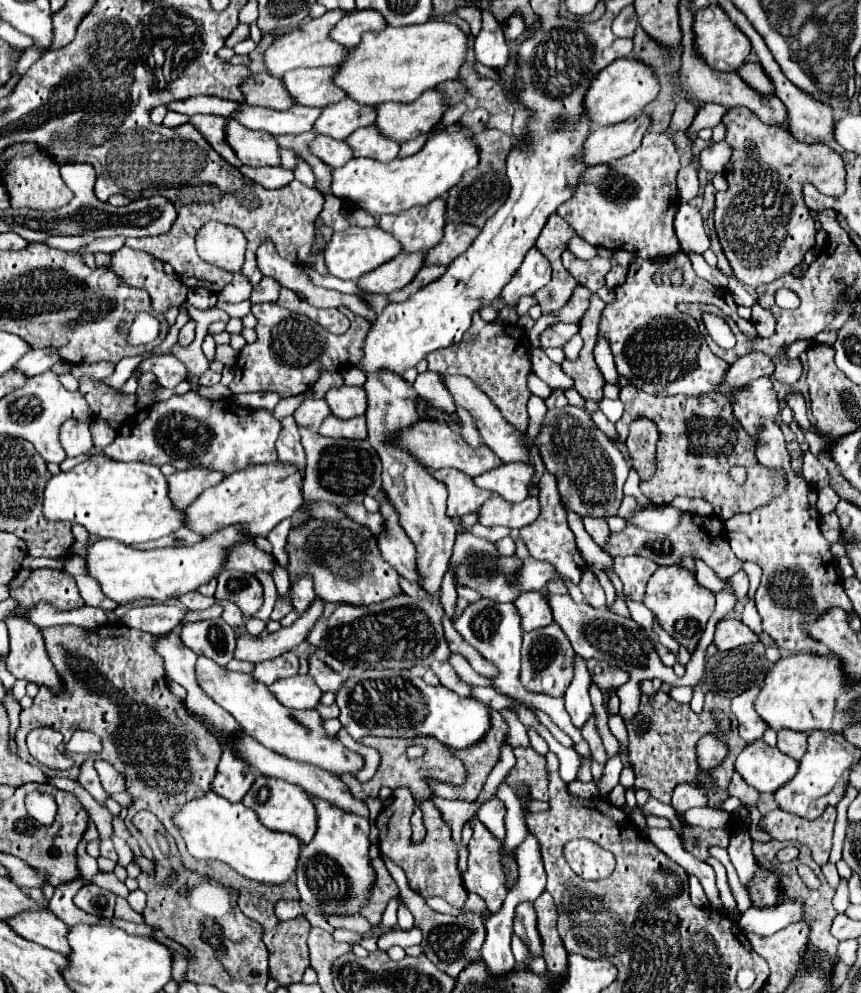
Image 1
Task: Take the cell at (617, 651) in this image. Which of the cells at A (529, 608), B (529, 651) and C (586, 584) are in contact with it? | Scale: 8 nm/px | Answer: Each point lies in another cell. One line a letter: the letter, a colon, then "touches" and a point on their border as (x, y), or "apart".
A: touches (550, 608)
B: touches (566, 636)
C: touches (593, 606)

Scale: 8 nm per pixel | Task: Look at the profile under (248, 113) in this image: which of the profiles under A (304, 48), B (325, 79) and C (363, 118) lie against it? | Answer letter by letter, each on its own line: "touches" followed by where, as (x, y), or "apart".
A: apart
B: touches (309, 106)
C: touches (317, 118)

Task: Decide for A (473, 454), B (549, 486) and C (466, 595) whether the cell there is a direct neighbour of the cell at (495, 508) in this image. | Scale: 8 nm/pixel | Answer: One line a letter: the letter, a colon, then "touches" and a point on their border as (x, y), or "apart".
A: apart
B: touches (535, 518)
C: apart

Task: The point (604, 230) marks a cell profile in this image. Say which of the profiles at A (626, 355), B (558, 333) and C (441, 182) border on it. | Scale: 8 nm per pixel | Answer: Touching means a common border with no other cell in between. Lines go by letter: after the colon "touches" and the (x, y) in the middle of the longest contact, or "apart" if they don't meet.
A: touches (657, 257)
B: apart
C: apart

